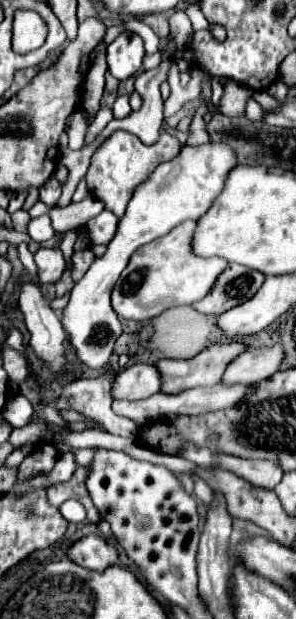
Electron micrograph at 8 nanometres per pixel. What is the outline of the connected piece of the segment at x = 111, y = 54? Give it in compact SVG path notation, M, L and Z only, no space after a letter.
M122 32L112 44L106 48L108 72L118 80L128 80L142 68L144 60L144 42L136 32Z

